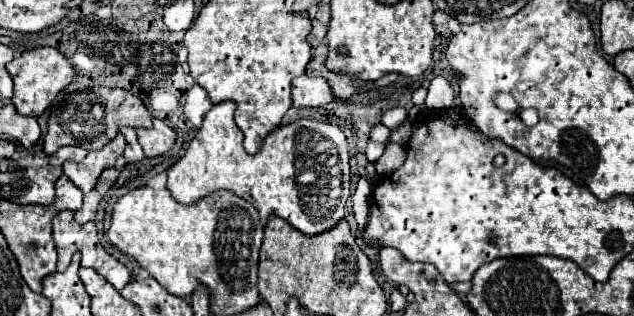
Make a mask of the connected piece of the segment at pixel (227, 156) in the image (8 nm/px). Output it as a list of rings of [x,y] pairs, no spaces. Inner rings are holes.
[[[233,101],[215,103],[205,115],[185,155],[167,169],[167,189],[171,195],[179,203],[195,203],[211,191],[229,189],[253,203],[263,223],[275,213],[305,235],[317,235],[335,227],[345,217],[351,183],[343,131],[325,121],[299,119],[273,129],[261,149],[249,155],[243,147],[241,129],[235,123],[235,109]]]

